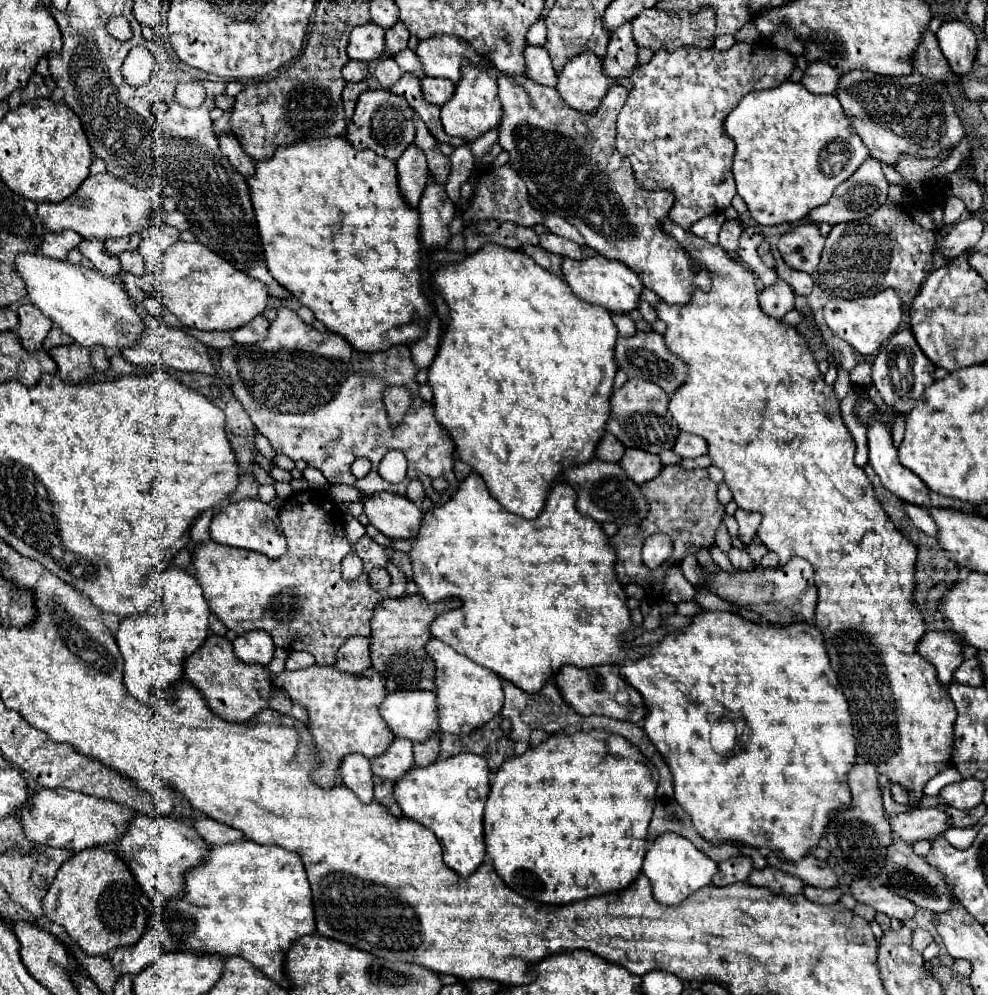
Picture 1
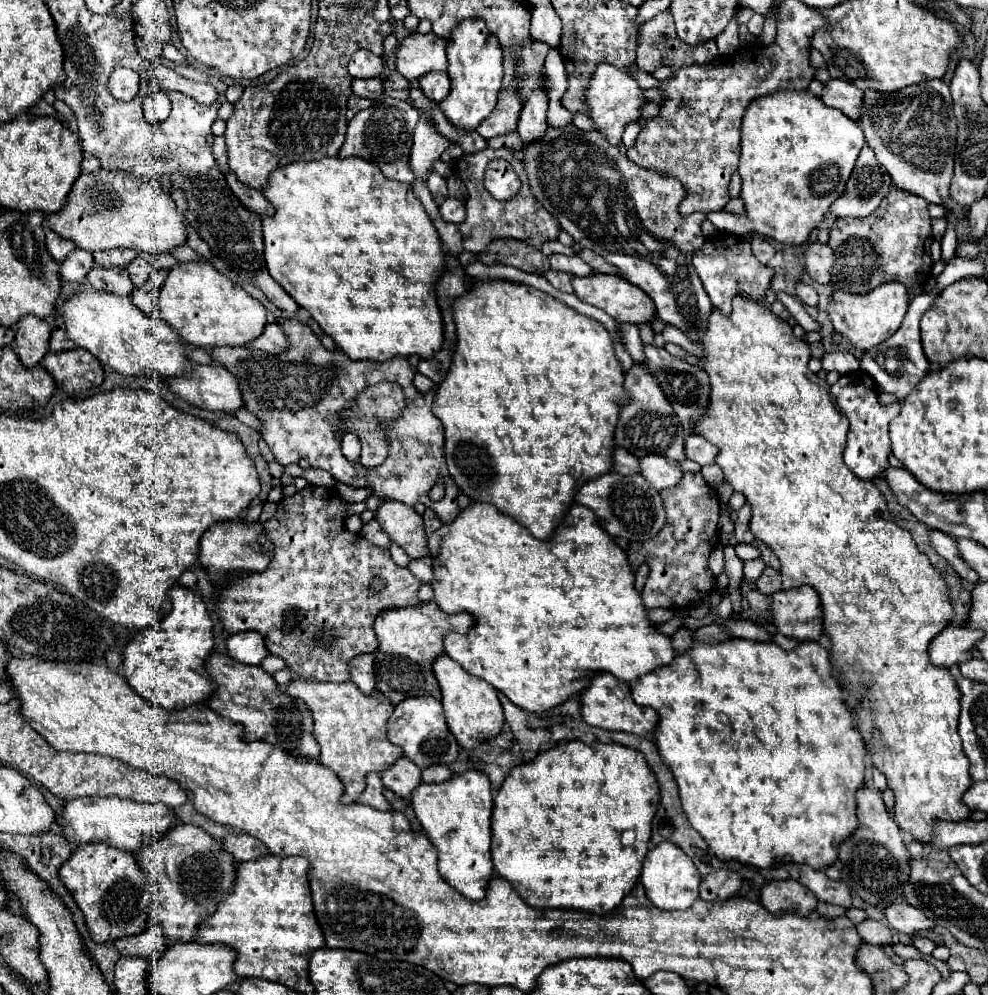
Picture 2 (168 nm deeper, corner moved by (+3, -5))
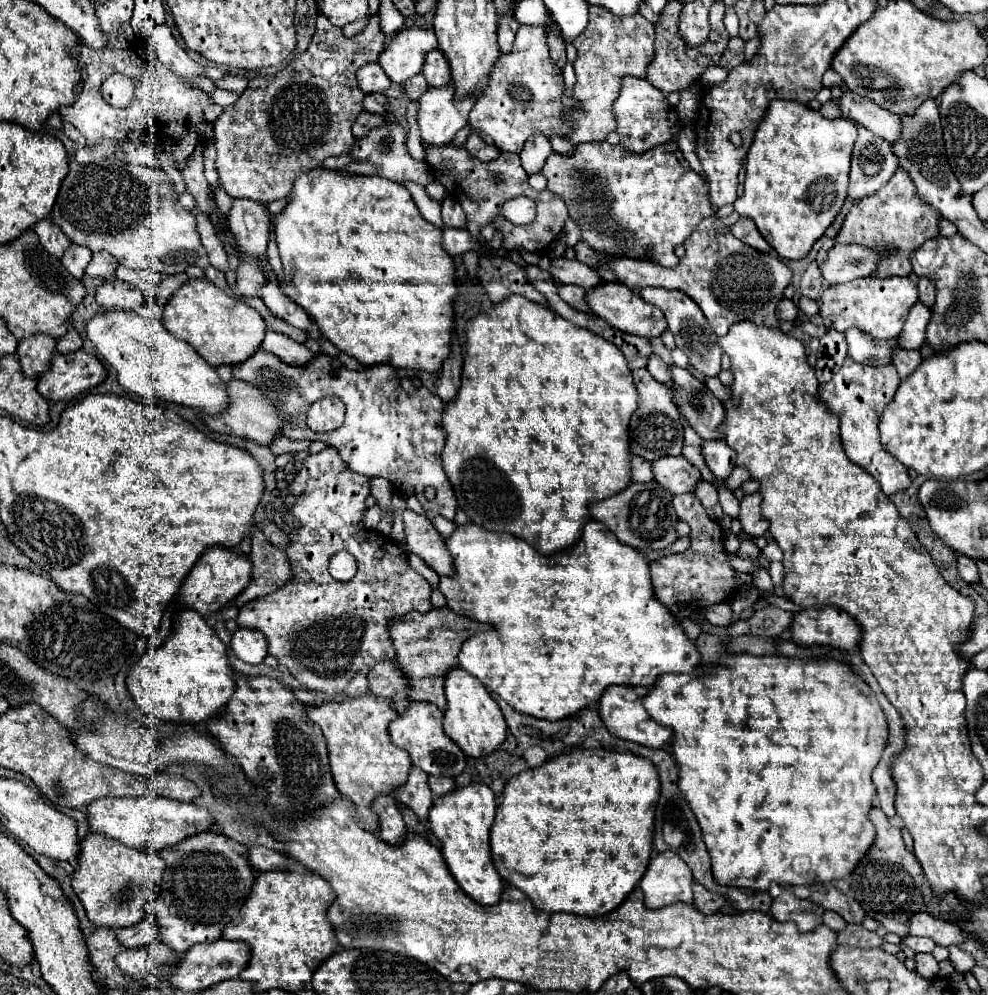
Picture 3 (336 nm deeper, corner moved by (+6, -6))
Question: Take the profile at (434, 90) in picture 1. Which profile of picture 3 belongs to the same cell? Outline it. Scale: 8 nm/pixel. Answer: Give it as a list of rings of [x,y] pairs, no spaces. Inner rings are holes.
[[[439,49],[427,53],[425,65],[423,65],[423,75],[427,79],[427,85],[429,87],[437,87],[437,89],[451,81],[449,63],[447,63],[447,59],[443,57],[443,53]]]

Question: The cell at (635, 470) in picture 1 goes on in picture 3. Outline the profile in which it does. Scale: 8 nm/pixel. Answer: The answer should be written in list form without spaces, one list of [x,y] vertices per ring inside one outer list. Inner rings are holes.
[[[661,457],[651,463],[655,483],[665,487],[669,493],[689,493],[701,479],[697,467],[693,467],[685,457]]]

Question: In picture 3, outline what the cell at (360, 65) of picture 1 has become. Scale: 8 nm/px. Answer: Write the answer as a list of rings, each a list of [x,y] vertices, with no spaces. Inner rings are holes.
[[[367,93],[363,99],[363,109],[383,115],[387,111],[387,97],[383,93]]]

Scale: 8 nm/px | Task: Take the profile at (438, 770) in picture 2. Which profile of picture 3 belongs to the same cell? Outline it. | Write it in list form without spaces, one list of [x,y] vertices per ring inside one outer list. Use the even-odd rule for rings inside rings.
[[[431,775],[431,777],[429,777],[429,787],[431,787],[431,791],[435,793],[435,797],[439,797],[439,795],[443,795],[443,793],[449,793],[449,791],[455,787],[455,783],[453,783],[453,779]]]

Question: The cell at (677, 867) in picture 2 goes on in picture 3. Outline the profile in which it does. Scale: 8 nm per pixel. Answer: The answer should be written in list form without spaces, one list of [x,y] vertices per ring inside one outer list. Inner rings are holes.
[[[673,851],[657,853],[641,879],[647,909],[661,909],[671,903],[693,903],[693,873]]]

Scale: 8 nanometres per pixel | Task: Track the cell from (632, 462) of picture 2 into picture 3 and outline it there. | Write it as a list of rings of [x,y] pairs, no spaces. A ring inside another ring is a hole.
[[[631,455],[631,481],[653,481],[651,463]]]

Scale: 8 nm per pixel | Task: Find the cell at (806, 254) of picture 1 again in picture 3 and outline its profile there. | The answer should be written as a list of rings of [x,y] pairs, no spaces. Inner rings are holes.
[[[839,245],[827,251],[827,259],[819,267],[821,277],[829,285],[847,283],[857,277],[867,277],[879,261],[879,253],[875,249],[863,245]]]

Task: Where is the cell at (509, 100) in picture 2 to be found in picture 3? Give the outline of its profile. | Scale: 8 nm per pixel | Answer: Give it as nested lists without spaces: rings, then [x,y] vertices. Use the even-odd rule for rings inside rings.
[[[521,25],[511,53],[503,53],[497,59],[487,91],[475,101],[469,113],[469,125],[475,133],[489,135],[501,151],[519,153],[533,131],[541,131],[545,137],[553,133],[565,135],[569,131],[569,127],[561,123],[561,93],[563,73],[549,57],[545,27]]]

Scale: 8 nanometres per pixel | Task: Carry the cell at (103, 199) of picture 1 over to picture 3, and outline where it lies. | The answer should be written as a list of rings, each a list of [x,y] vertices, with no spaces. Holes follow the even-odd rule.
[[[109,161],[105,165],[83,165],[67,173],[63,187],[57,195],[51,211],[51,221],[63,229],[63,233],[77,245],[89,247],[93,253],[107,251],[121,265],[131,269],[151,269],[165,275],[181,273],[191,265],[207,267],[207,253],[201,245],[195,229],[195,217],[179,205],[179,193],[175,191],[169,175],[143,165],[129,165],[123,161]]]

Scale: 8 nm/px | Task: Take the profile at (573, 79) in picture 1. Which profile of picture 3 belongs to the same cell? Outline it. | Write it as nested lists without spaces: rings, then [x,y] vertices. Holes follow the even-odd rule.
[[[623,77],[619,87],[619,97],[613,101],[613,117],[617,123],[617,133],[621,137],[621,147],[629,149],[629,153],[643,153],[655,145],[669,143],[677,139],[679,133],[679,117],[675,109],[665,101],[663,91],[655,89],[647,79],[639,77]]]

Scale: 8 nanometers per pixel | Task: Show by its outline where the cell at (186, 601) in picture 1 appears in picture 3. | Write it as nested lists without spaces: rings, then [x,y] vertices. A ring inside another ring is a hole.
[[[181,609],[173,633],[159,649],[141,655],[129,669],[125,681],[127,691],[143,713],[161,721],[199,723],[225,711],[225,705],[235,691],[235,679],[231,675],[227,649],[215,631],[193,609]]]

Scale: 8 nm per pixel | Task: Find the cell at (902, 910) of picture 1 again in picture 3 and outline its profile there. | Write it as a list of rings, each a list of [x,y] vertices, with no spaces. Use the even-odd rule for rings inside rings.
[[[915,913],[909,917],[907,921],[909,927],[909,935],[915,937],[929,937],[933,939],[937,945],[949,947],[949,945],[959,945],[965,939],[965,933],[961,929],[957,929],[951,923],[945,923],[937,917],[931,917],[929,913]]]

